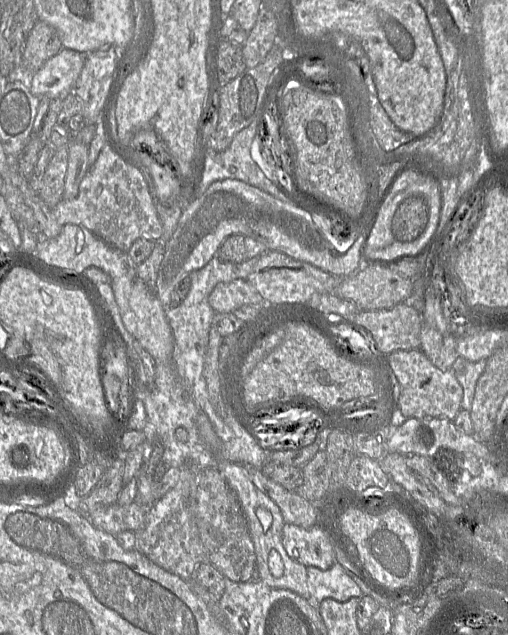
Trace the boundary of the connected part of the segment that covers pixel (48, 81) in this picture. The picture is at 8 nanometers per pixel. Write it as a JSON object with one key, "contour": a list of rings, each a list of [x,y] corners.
{"contour":[[[62,48],[34,73],[30,91],[39,98],[65,98],[74,92],[84,64],[85,59],[81,53]]]}

